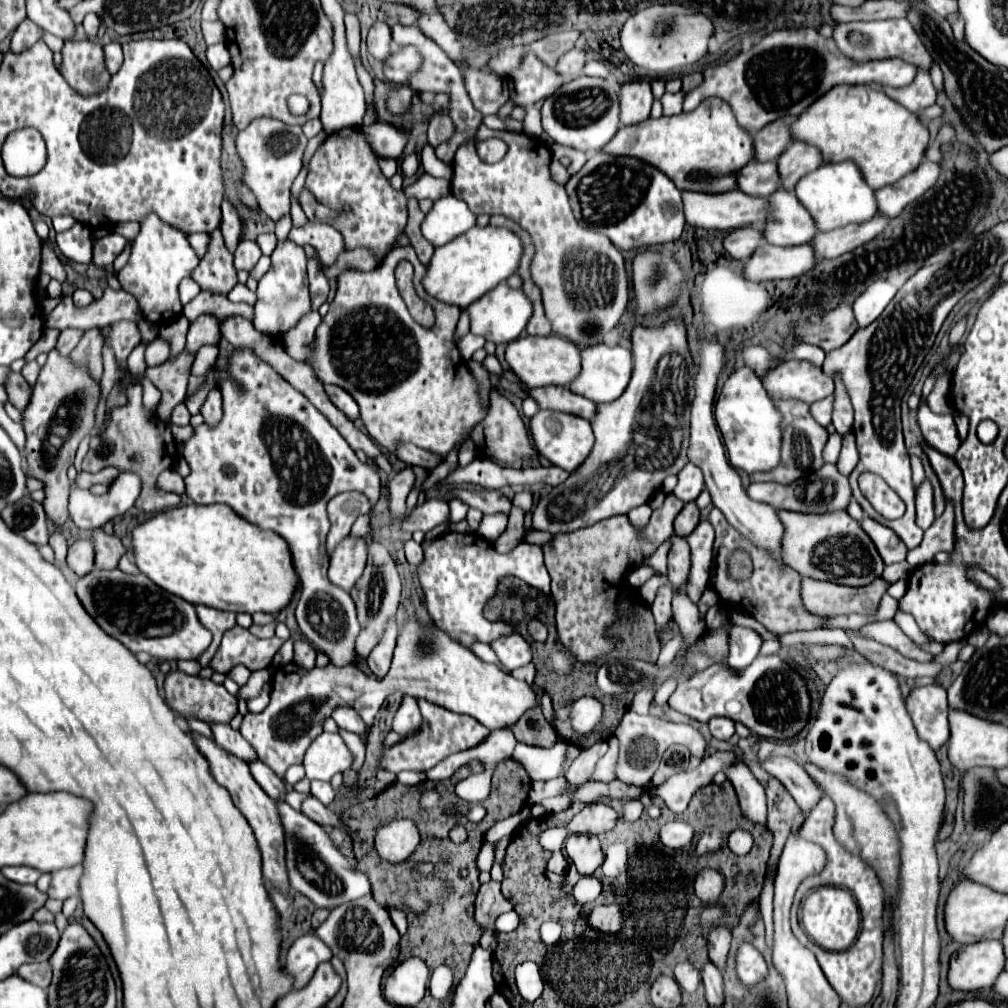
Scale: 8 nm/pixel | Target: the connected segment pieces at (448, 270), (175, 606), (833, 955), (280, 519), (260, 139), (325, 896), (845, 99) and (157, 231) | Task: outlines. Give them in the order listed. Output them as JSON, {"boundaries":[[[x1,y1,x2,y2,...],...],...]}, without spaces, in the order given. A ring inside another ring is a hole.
{"boundaries":[[[495,225,473,227,465,235,459,235,459,239,435,249,435,255,427,265,423,285,431,297,465,309,473,301,495,289,499,283,505,283,513,273,517,273,521,255,523,243,511,229]],[[93,569,77,581,75,591,81,605,97,621,97,625,107,635,121,641,131,653,145,651,151,657,167,661,195,659,211,643,211,633,199,623,195,615,195,605,167,593,141,573,129,575,121,569],[163,601,171,603,167,603,165,607]],[[823,797,807,815,803,827,801,827,801,835,809,841,815,841,819,843,825,853,827,853,827,865,823,869,823,873,819,875,811,875,807,877,797,893,795,893,795,901,793,901,793,907,791,907,791,927,793,927,793,935,799,939,799,943,803,943,807,949,811,949,829,981,829,985,837,991,837,995,841,997,843,1003,847,1003,849,1007,863,1007,871,1001,873,993,875,993,875,987,881,983,881,977,883,977,883,889,875,877,875,873,871,871,871,867,867,863,863,863,861,859,849,855,843,851,843,847,835,841,833,837,833,813,835,813,835,807,831,803,831,799],[821,885,835,885,835,887,847,887,853,897,857,899,857,905,861,909,861,937,845,951,825,951,821,949,819,945,815,945,805,933,803,929,799,927,797,923,797,907,801,903,801,899,813,889,813,887,821,887]],[[235,347,235,349,227,355,227,361,229,361,227,367,225,367,227,379,223,379,223,381,219,383,219,389,221,389,221,393,223,393,223,419,217,423,217,427,209,427,207,423,195,427,193,437,187,439,187,441,183,443,183,447,179,449,181,457,183,457,183,459,189,463,189,467,191,467,191,473,185,477,187,495,189,495,195,503,199,503,199,505,225,503,225,505,233,507,233,511,235,511,237,515,241,515,243,519,255,523,255,525,261,527,261,529,273,531,273,533,281,535,281,537,287,541,289,551,291,551,291,555,293,555,295,571,297,571,297,575,299,575,299,579,301,579,301,597,299,597,297,609,295,609,295,617,297,617,299,629,303,631,303,635,305,635,319,651,323,651,325,655,329,655,329,659,331,659,335,665,339,665,339,667,341,667,341,665,349,665,349,663,355,665,357,653,355,653,355,649,353,649,353,643,355,643,355,637,357,637,357,633,359,633,359,623,357,623,357,617,355,617,355,603,353,603,353,599,351,599,343,589,331,585,329,579,327,579,329,559,327,559,327,553,325,553,325,537,327,537,329,527,331,527,329,513,327,513,327,501,329,501,331,497,343,493,343,491,359,491,359,493,365,493,365,495,367,495,367,499,369,499,371,505,375,505,375,503,379,501,379,495,381,495,381,479,379,479,377,467,373,465,373,461,365,461,365,463,359,461,359,457,355,455,355,451,353,451,353,449,349,447,349,443,339,435,339,431,329,423,329,419,327,419,325,415,321,415,321,413,309,403,309,399,307,399,303,393,299,393,295,387,291,387,269,363,261,361,261,359,255,355,255,351,253,351,251,347]],[[255,119,237,135,237,155,243,163,243,183,255,193,261,209,273,219,279,221,283,215,289,215,291,205,291,183,301,171,303,151,307,139,299,125,289,127,277,119]],[[275,801,281,825,285,831,285,861,287,861,287,873,289,873,289,885,293,891,307,897,315,907,321,909,335,909,341,903,351,903,355,899,361,899,367,895,367,875,359,871,341,851,335,847,333,839,327,835,327,831,305,817,303,813,291,809,283,801]],[[837,85,793,123,793,133,819,147,825,163,853,159,873,189,897,183,915,171,929,145,929,129,919,115,905,109,875,85]],[[145,215,139,225,141,231,131,241,131,257,127,265,119,271,117,279,121,287,137,299,141,313,147,321,165,323,175,319,175,315,181,315,183,305,179,301,177,287,181,279,189,277,191,271,199,265,199,259,189,245,187,233,179,231,177,227,171,227,169,223,163,223,159,215]]]}

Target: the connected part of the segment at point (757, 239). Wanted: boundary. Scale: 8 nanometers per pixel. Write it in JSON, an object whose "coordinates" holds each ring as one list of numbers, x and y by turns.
{"coordinates":[[743,227,739,231,731,231,725,237,723,245,725,245,725,249,729,251,729,255,733,259,745,261,745,259,749,259,755,253,755,247,759,247,763,241,765,239,763,239,761,229,757,229,757,227]]}

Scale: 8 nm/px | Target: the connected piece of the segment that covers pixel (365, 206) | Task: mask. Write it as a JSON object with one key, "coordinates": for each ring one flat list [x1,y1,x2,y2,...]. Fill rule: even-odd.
{"coordinates":[[347,127,343,131,331,133,321,143,321,147,311,157,311,169,305,187,331,209,351,209,349,213,343,213,339,219,331,221,331,227,343,235,345,249,369,247,377,255,385,255,407,225,407,199,403,191,395,191,383,177,377,165,377,157,357,127]]}

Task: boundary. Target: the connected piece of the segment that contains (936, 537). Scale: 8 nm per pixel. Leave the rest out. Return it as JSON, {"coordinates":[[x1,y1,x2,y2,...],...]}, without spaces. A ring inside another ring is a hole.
{"coordinates":[[949,499,943,515,935,519,935,523,925,531,921,545,909,551,907,563,911,567,931,563,937,551,951,551,951,553,955,551,955,515,953,515,953,503]]}

